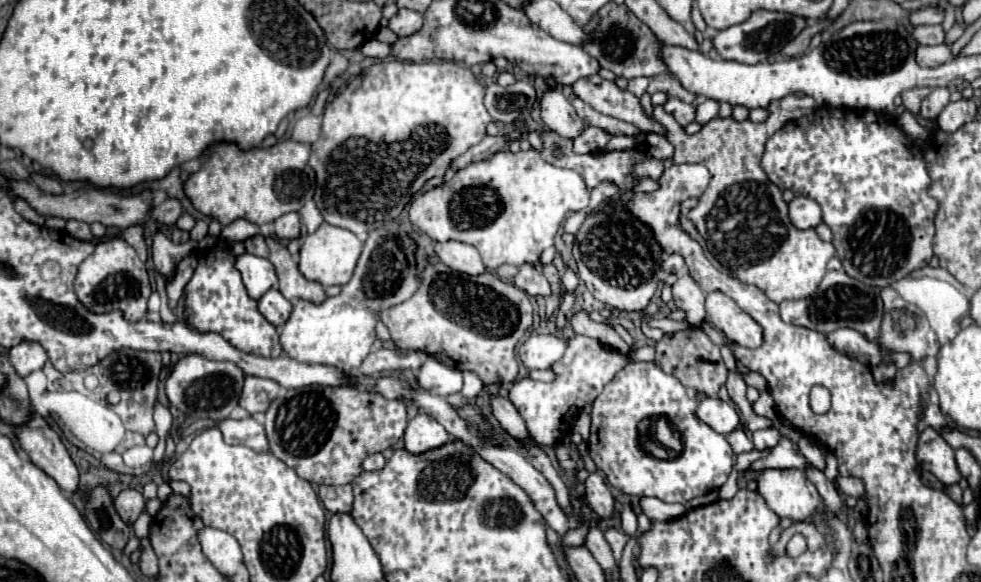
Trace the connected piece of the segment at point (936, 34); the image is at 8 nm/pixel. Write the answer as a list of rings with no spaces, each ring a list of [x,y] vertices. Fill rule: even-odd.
[[[919,25],[913,29],[913,37],[921,43],[921,45],[941,45],[943,43],[943,27],[941,25]]]

